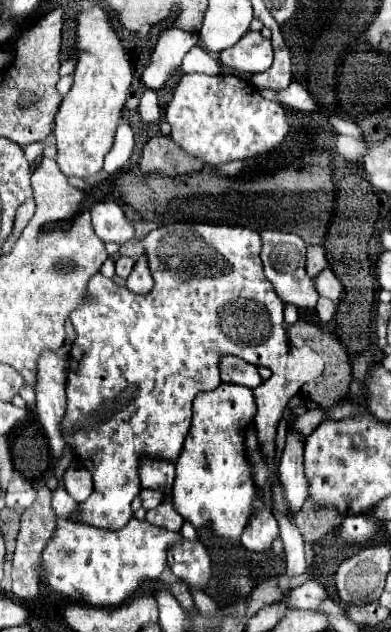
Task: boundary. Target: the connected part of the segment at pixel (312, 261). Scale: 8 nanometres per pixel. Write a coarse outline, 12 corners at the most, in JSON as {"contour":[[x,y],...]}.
{"contour":[[308,246],[306,272],[314,280],[328,266],[322,246]]}

